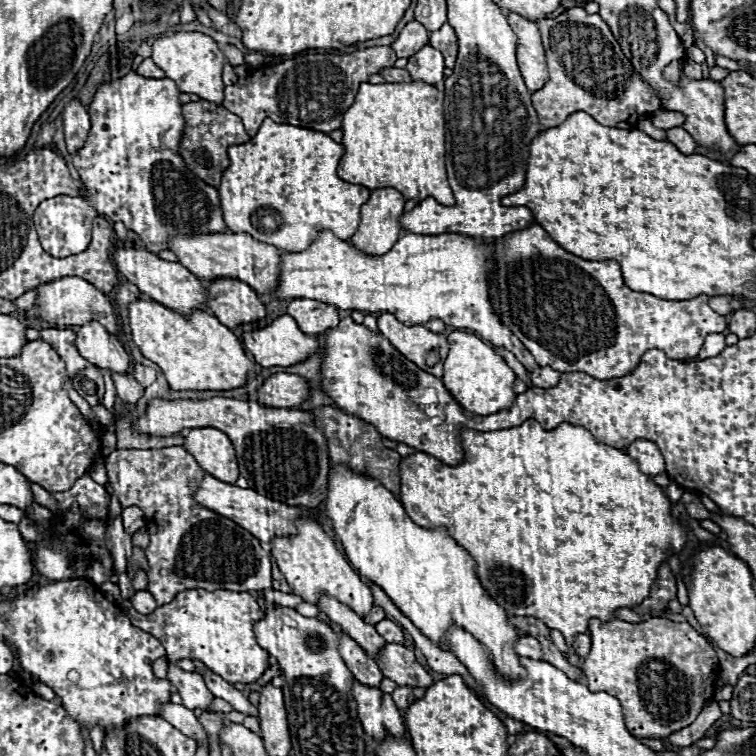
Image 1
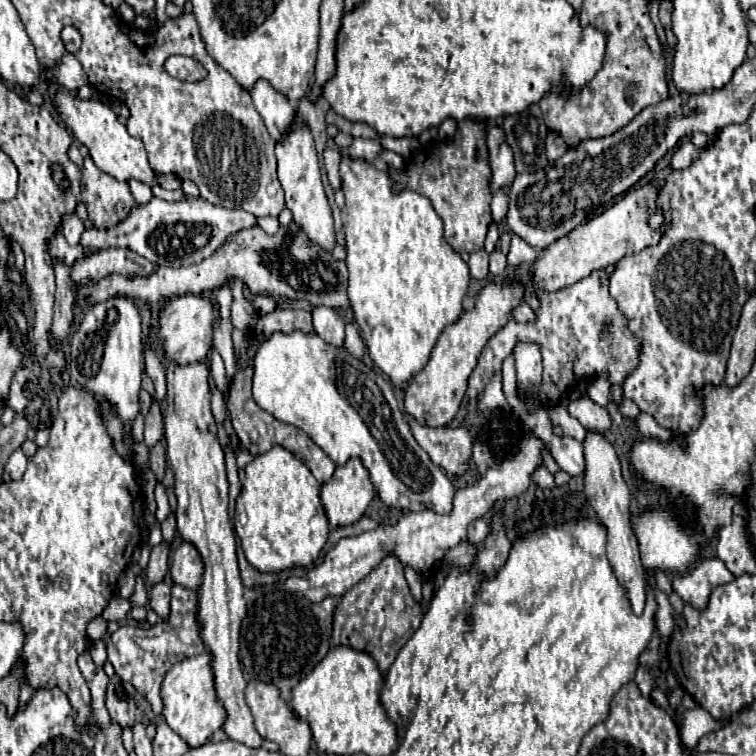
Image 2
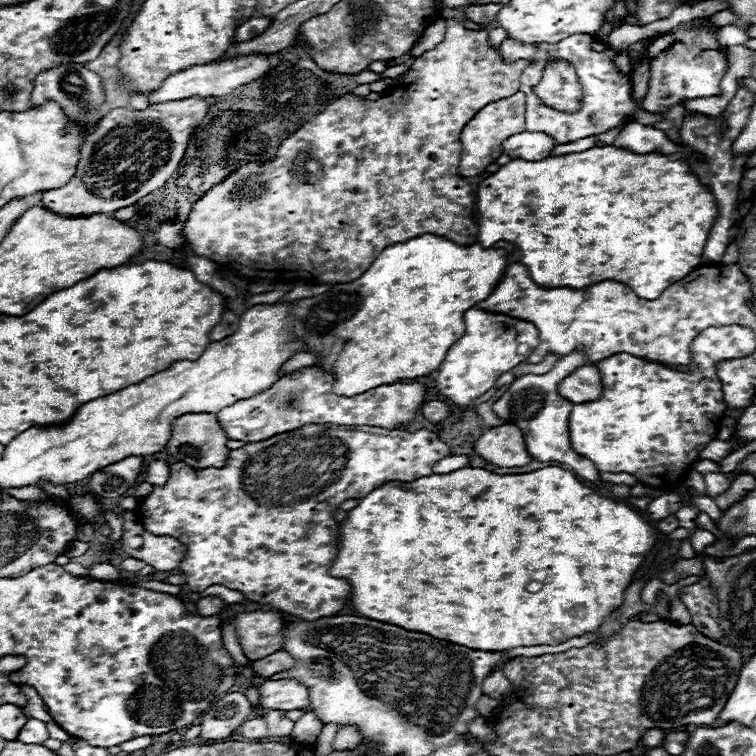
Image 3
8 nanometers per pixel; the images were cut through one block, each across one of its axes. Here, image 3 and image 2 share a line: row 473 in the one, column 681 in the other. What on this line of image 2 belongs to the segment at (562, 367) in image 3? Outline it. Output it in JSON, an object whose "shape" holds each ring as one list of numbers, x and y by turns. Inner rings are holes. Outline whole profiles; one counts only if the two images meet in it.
{"shape":[[704,558,690,570,674,574,670,584,684,602,690,602,696,608,704,608,704,604,708,602,708,592,732,580,732,572,720,558]]}

